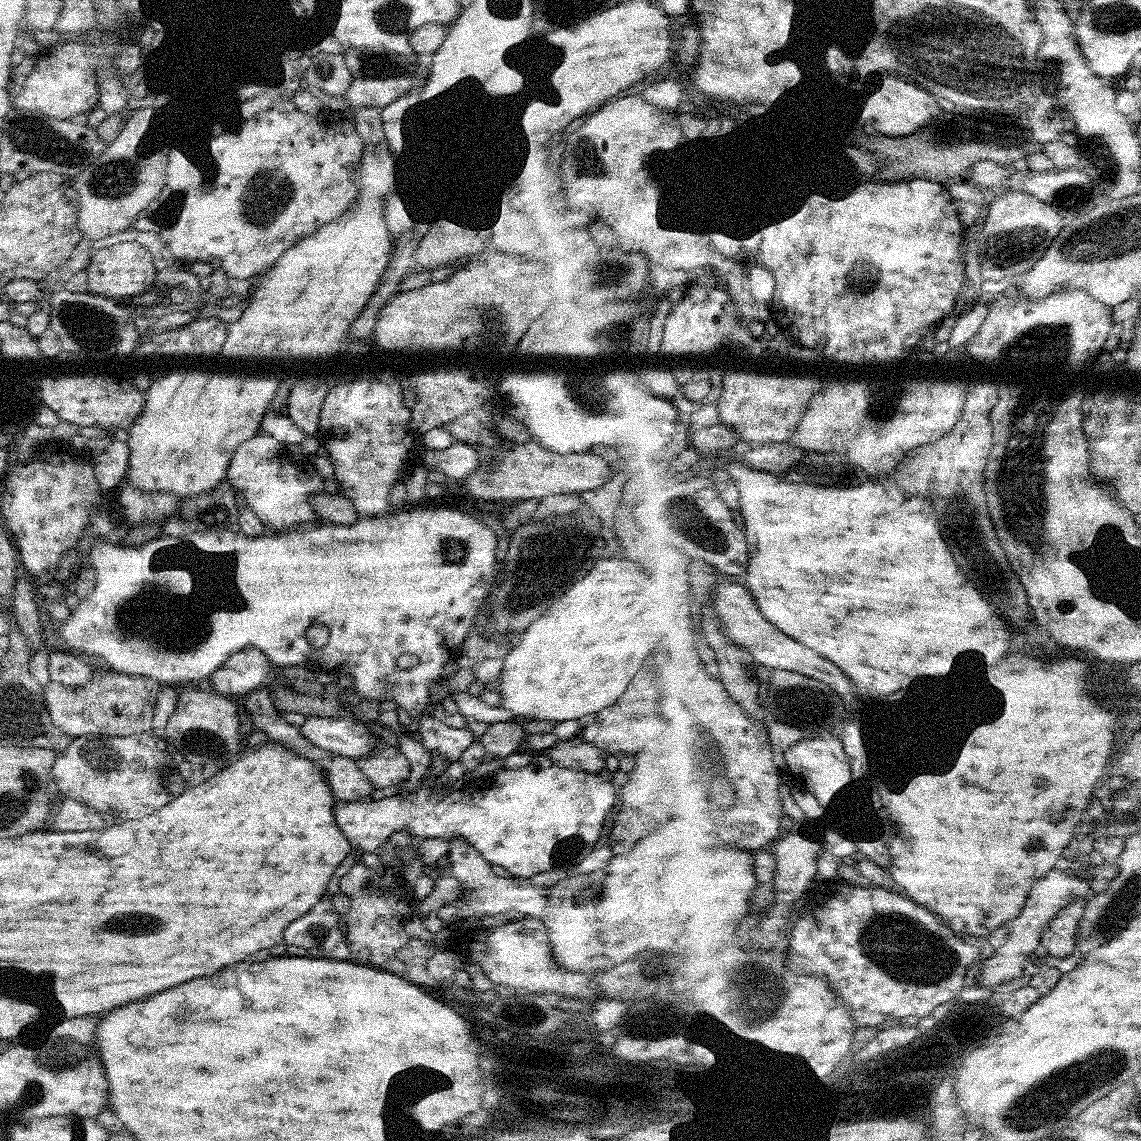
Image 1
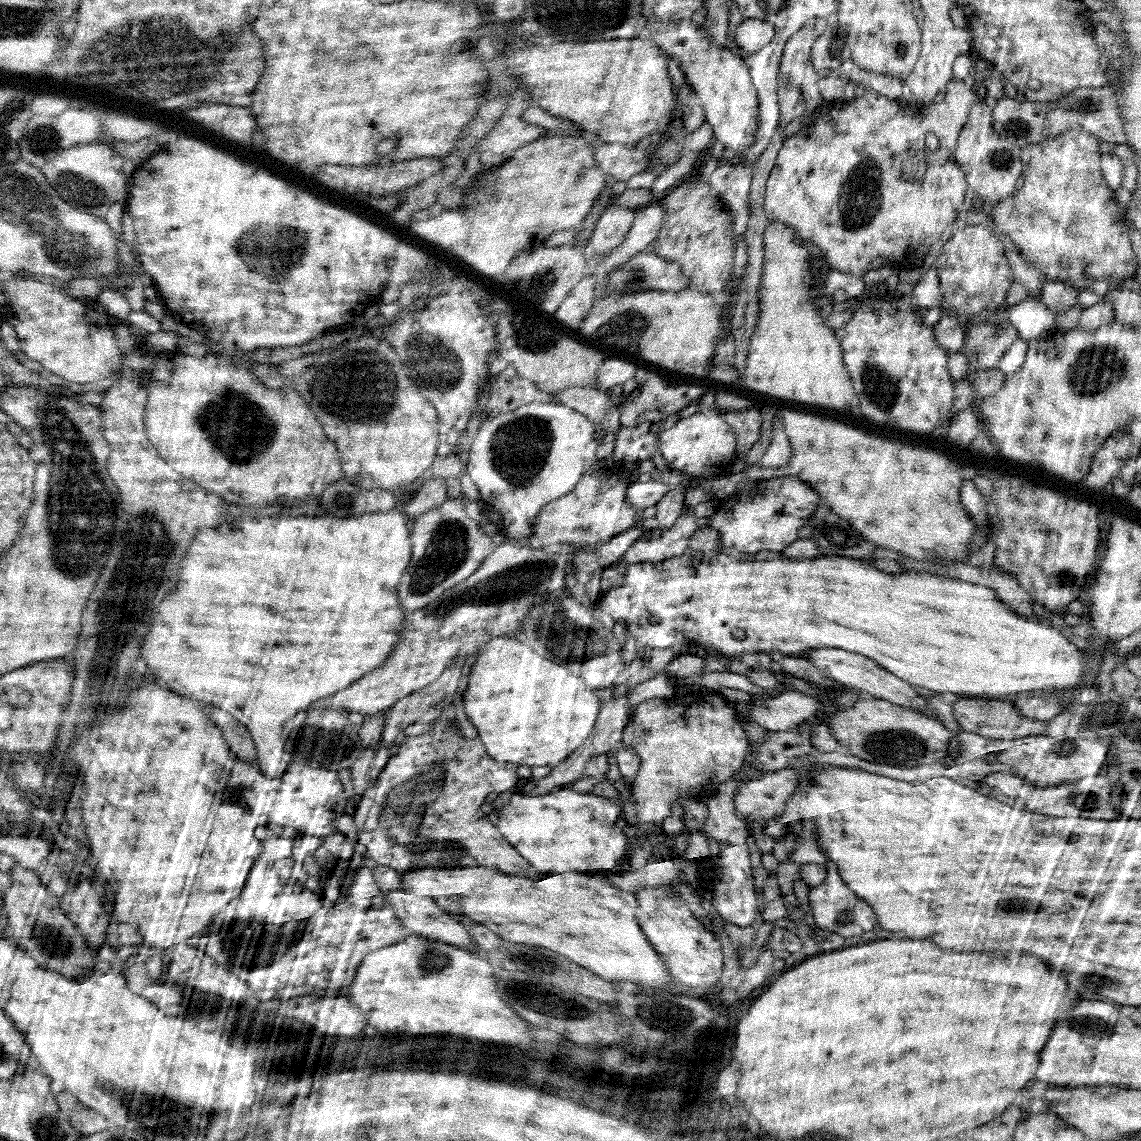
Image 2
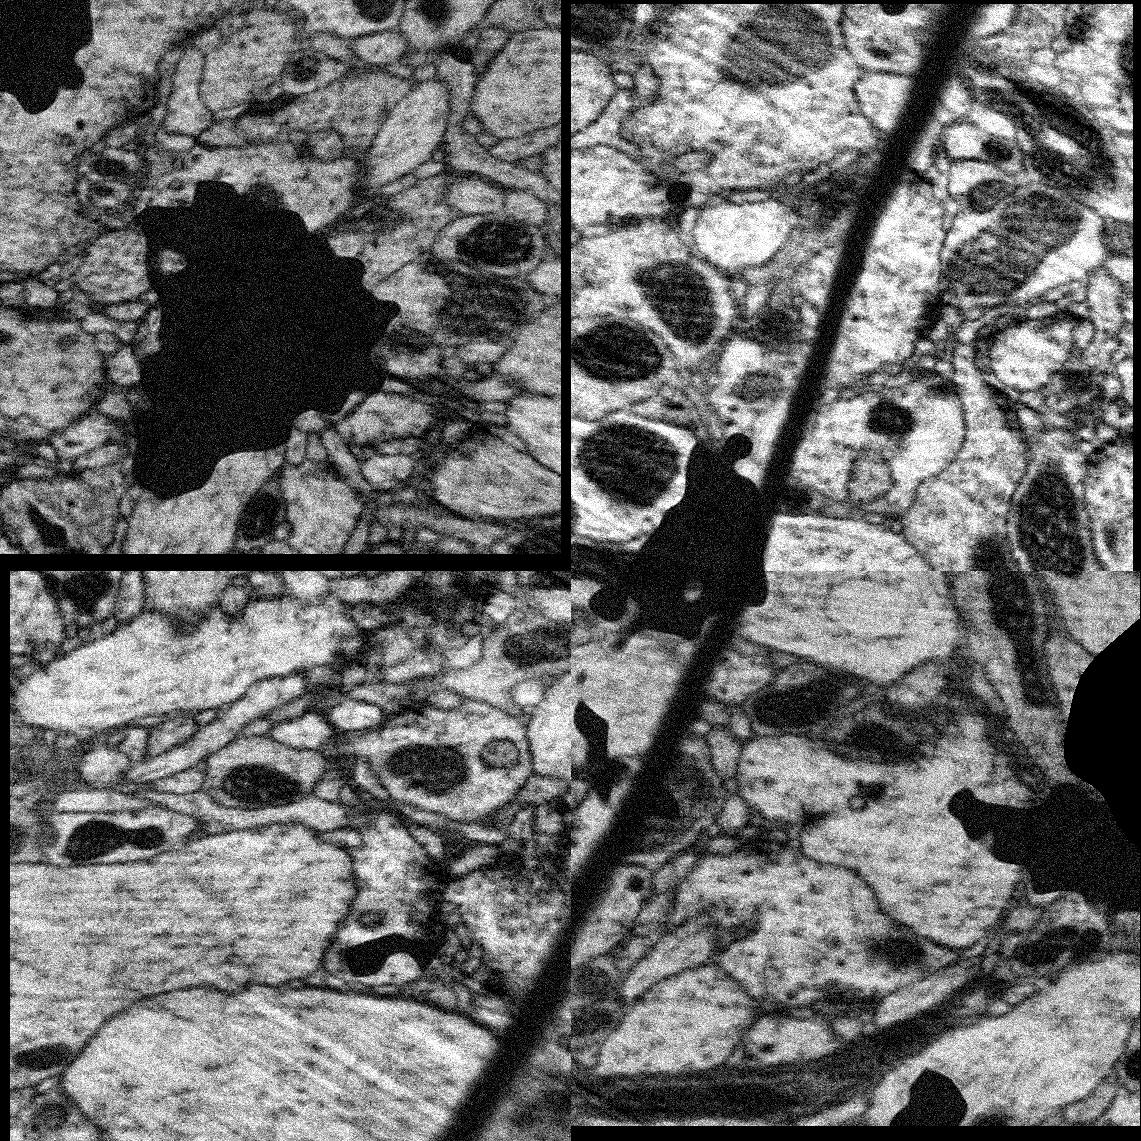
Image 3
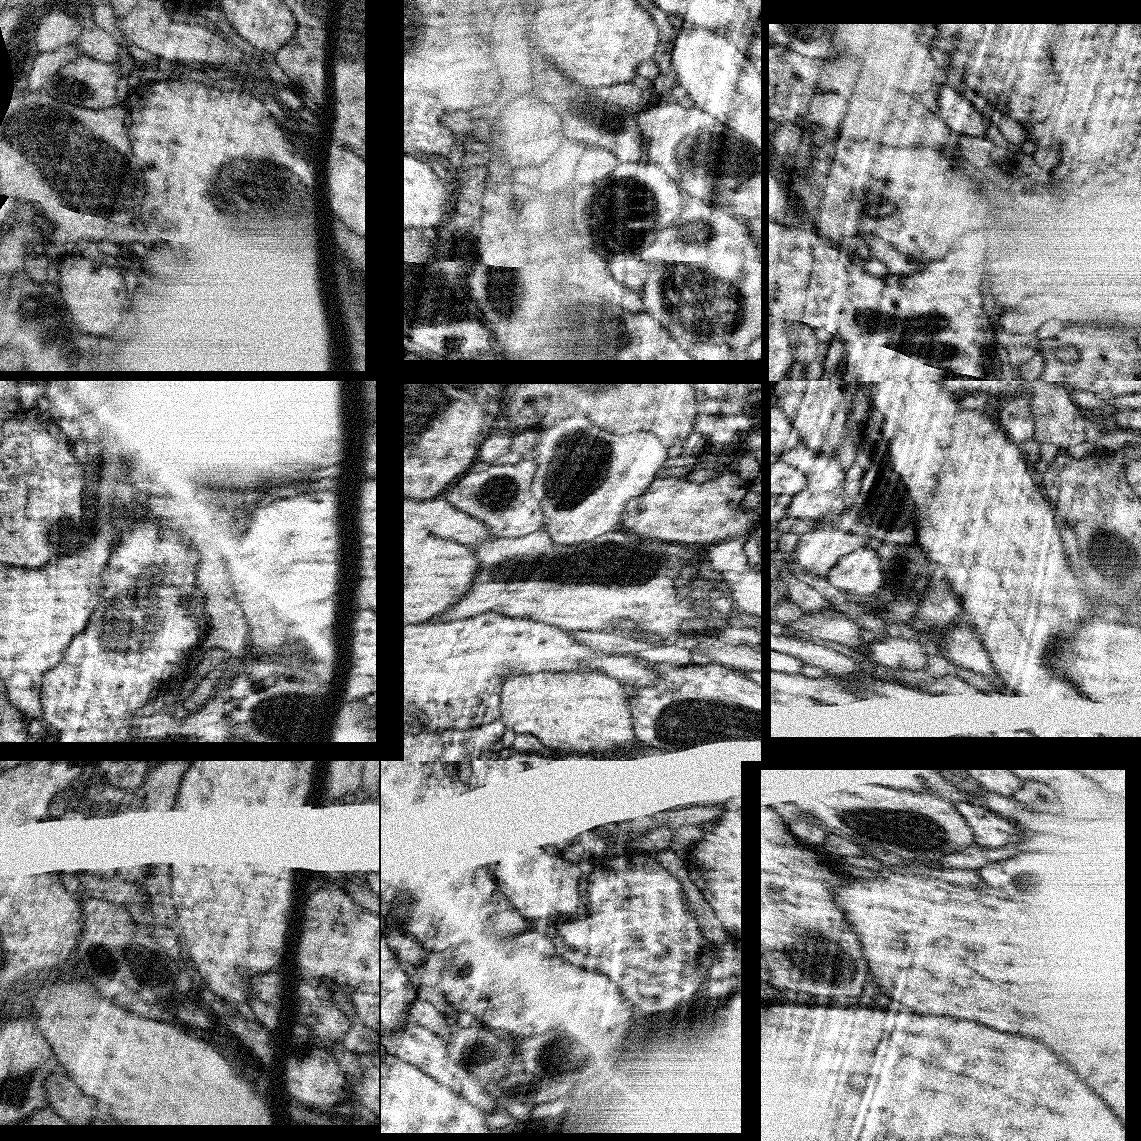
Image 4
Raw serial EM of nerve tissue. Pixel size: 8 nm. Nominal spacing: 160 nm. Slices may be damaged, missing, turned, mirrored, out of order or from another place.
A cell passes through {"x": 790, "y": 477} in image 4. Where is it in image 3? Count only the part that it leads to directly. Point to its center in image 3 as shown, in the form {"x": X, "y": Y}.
{"x": 380, "y": 473}

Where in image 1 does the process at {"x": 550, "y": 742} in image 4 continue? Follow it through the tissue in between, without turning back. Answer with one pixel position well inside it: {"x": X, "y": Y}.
{"x": 574, "y": 659}

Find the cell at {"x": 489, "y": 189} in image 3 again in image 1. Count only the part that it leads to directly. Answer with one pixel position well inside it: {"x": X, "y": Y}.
{"x": 511, "y": 232}

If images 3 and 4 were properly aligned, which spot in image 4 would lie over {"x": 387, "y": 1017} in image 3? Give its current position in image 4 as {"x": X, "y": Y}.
{"x": 801, "y": 1018}

